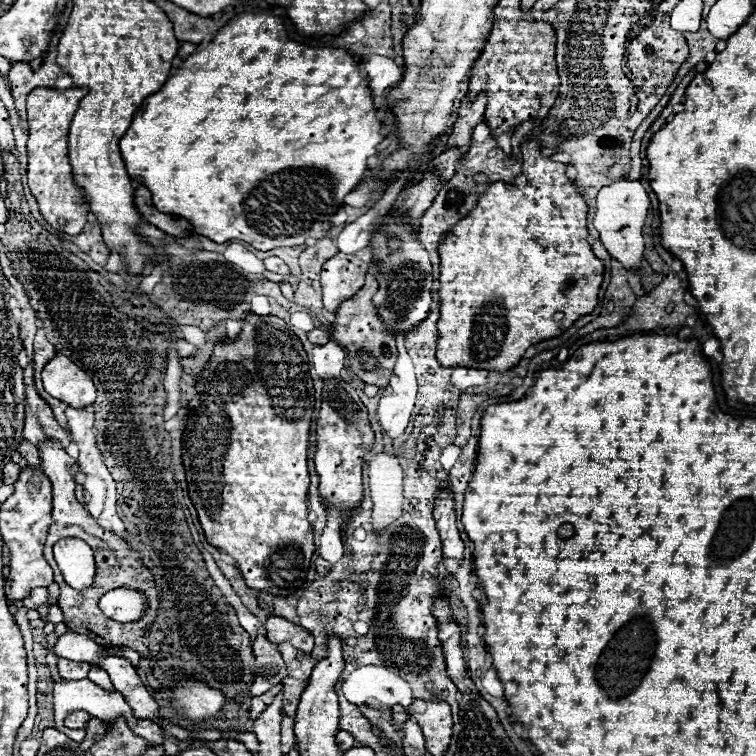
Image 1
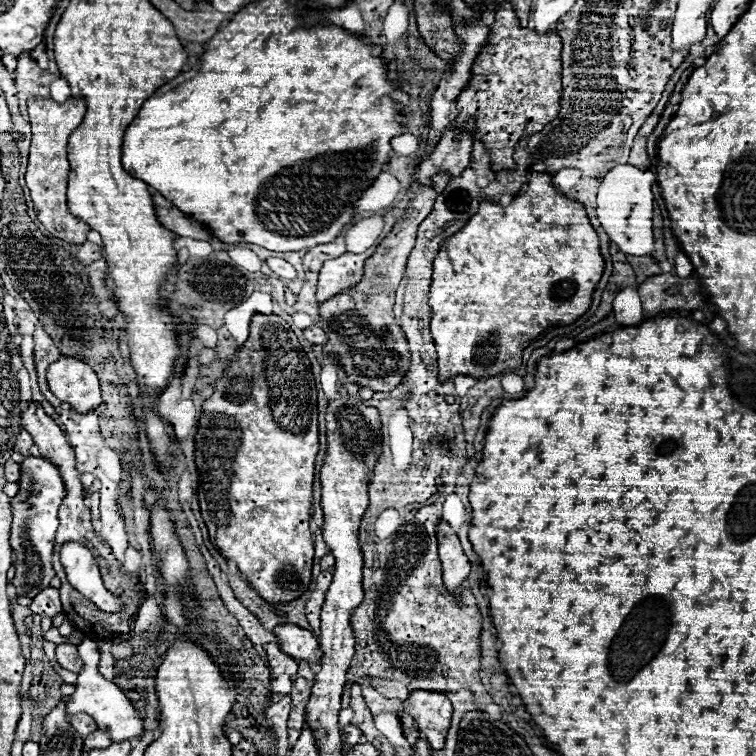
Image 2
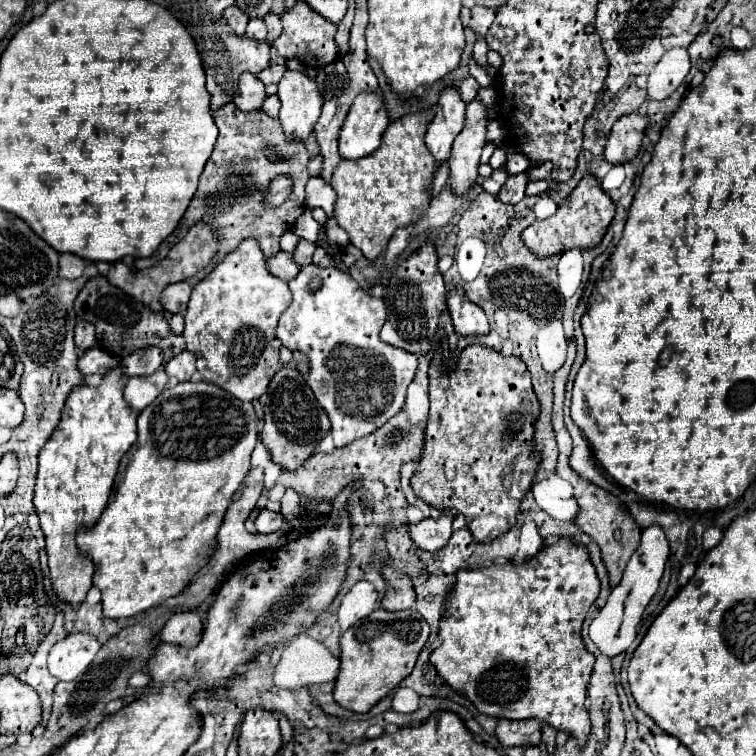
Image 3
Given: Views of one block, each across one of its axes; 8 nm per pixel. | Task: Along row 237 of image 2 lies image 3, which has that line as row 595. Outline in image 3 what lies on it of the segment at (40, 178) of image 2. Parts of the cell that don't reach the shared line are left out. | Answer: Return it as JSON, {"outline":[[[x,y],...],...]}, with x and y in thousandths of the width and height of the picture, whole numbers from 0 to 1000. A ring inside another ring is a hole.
{"outline":[[[153,487],[143,492],[132,511],[101,511],[95,521],[90,524],[82,556],[66,582],[58,587],[50,603],[50,630],[48,630],[48,648],[45,648],[45,672],[53,685],[56,704],[61,709],[61,733],[63,733],[63,751],[66,751],[66,767],[69,780],[77,794],[90,799],[95,807],[103,807],[108,794],[114,791],[119,775],[122,775],[122,743],[116,738],[108,738],[103,733],[101,722],[101,701],[106,698],[122,698],[124,688],[132,685],[132,680],[140,672],[140,664],[146,659],[151,630],[156,624],[156,614],[161,603],[172,595],[172,590],[180,585],[180,545],[169,540],[169,534],[161,526],[164,508],[159,505],[161,487]]]}

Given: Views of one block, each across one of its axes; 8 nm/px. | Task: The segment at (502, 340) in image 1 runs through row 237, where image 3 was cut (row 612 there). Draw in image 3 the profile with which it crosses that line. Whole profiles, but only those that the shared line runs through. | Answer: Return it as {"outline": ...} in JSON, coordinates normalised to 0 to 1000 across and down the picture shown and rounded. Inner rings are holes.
{"outline":[[[741,714],[738,720],[728,720],[720,722],[701,743],[693,746],[651,746],[646,751],[630,751],[630,754],[608,754],[603,759],[603,775],[595,783],[595,794],[587,802],[587,815],[582,820],[582,854],[577,860],[571,860],[569,865],[569,876],[574,878],[574,884],[579,886],[579,892],[587,897],[587,902],[593,902],[603,915],[619,921],[619,926],[643,947],[653,947],[653,950],[672,950],[672,952],[696,952],[696,950],[706,950],[712,955],[722,955],[730,963],[749,968],[754,976],[765,979],[765,987],[772,989],[778,976],[780,976],[780,947],[778,939],[772,934],[775,929],[775,907],[780,899],[780,889],[786,884],[786,868],[775,860],[770,841],[767,841],[767,831],[770,823],[780,807],[780,802],[786,799],[788,788],[794,783],[794,767],[788,762],[788,754],[778,738],[778,730],[772,728],[772,722],[762,722],[754,714]]]}

